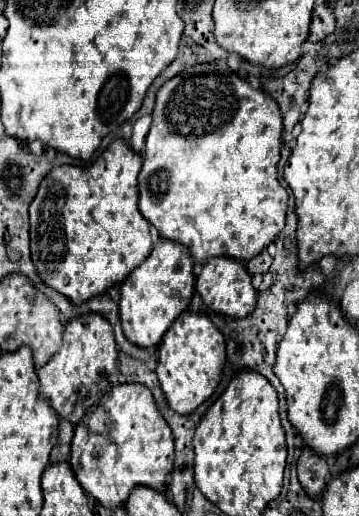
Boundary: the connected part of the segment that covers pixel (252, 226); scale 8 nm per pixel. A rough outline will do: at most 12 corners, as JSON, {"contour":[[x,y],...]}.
{"contour":[[235,72],[157,92],[139,210],[249,260],[285,226],[283,114]]}

